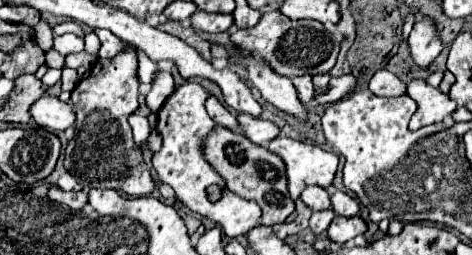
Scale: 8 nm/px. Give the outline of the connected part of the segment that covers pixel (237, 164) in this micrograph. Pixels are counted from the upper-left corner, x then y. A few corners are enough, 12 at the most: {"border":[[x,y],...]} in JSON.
{"border":[[216,126],[208,162],[262,208],[262,226],[294,212],[286,166],[242,132]]}

